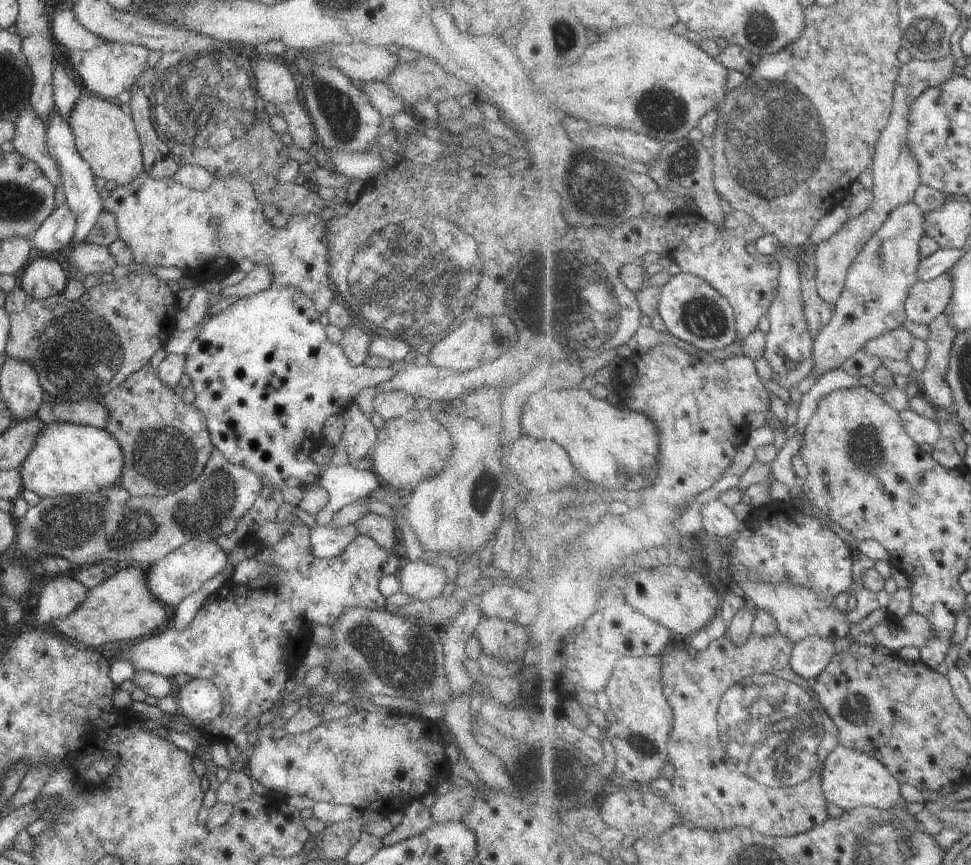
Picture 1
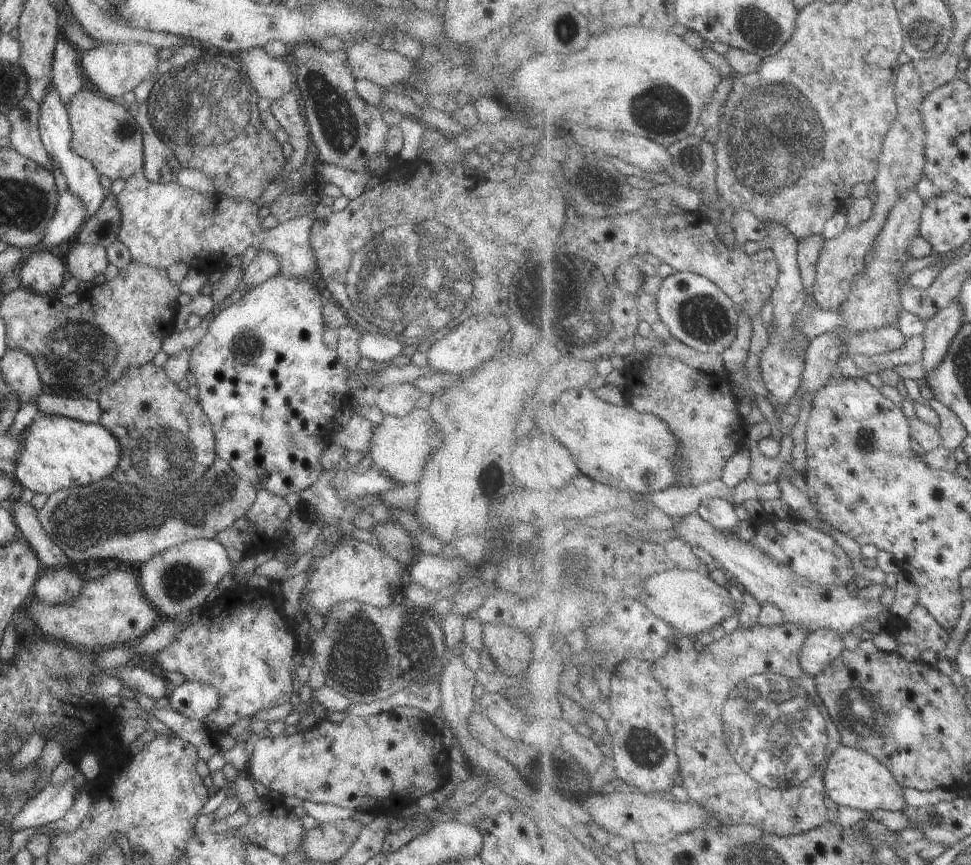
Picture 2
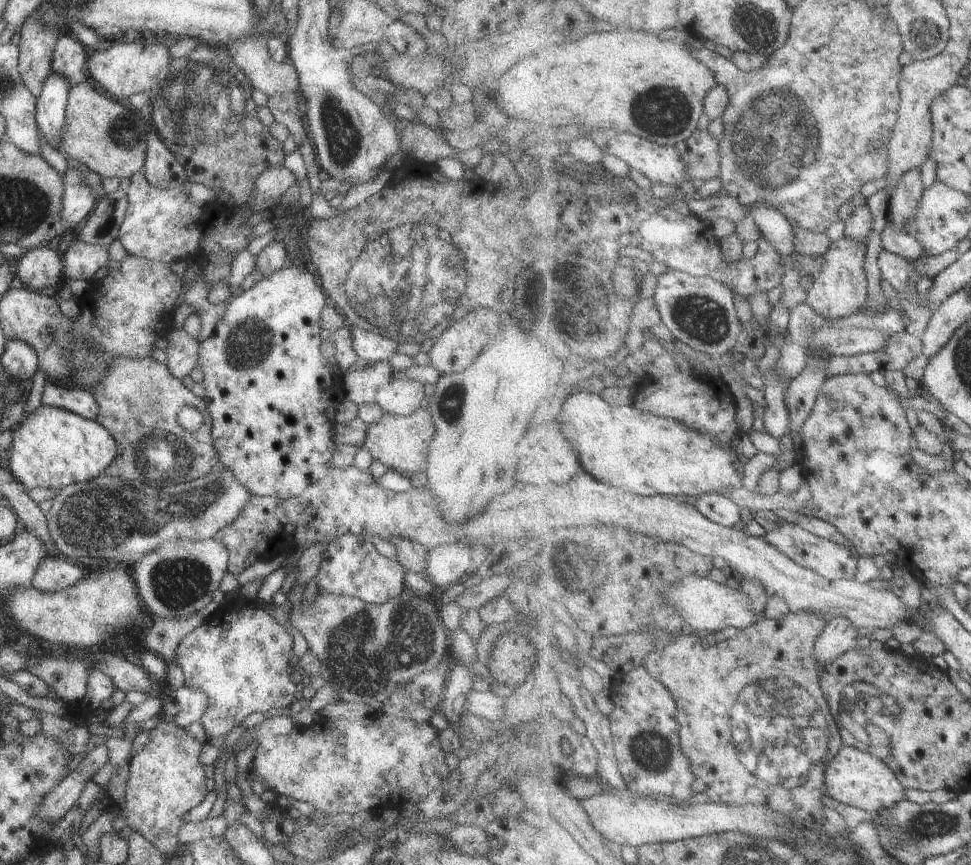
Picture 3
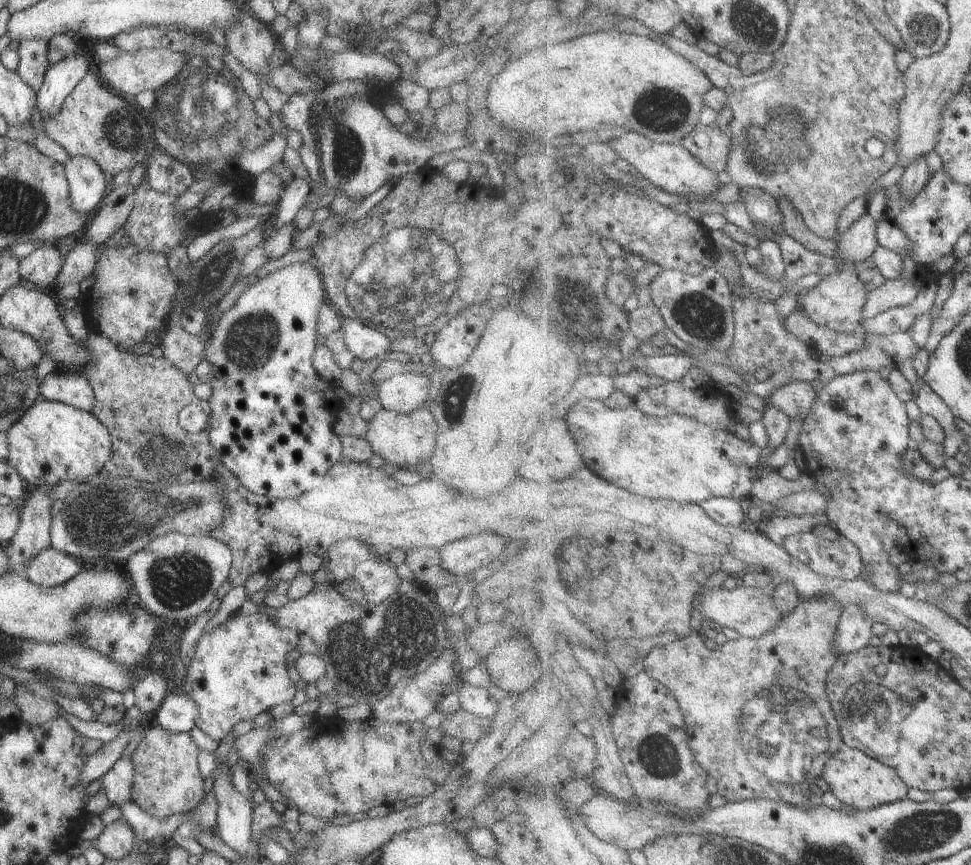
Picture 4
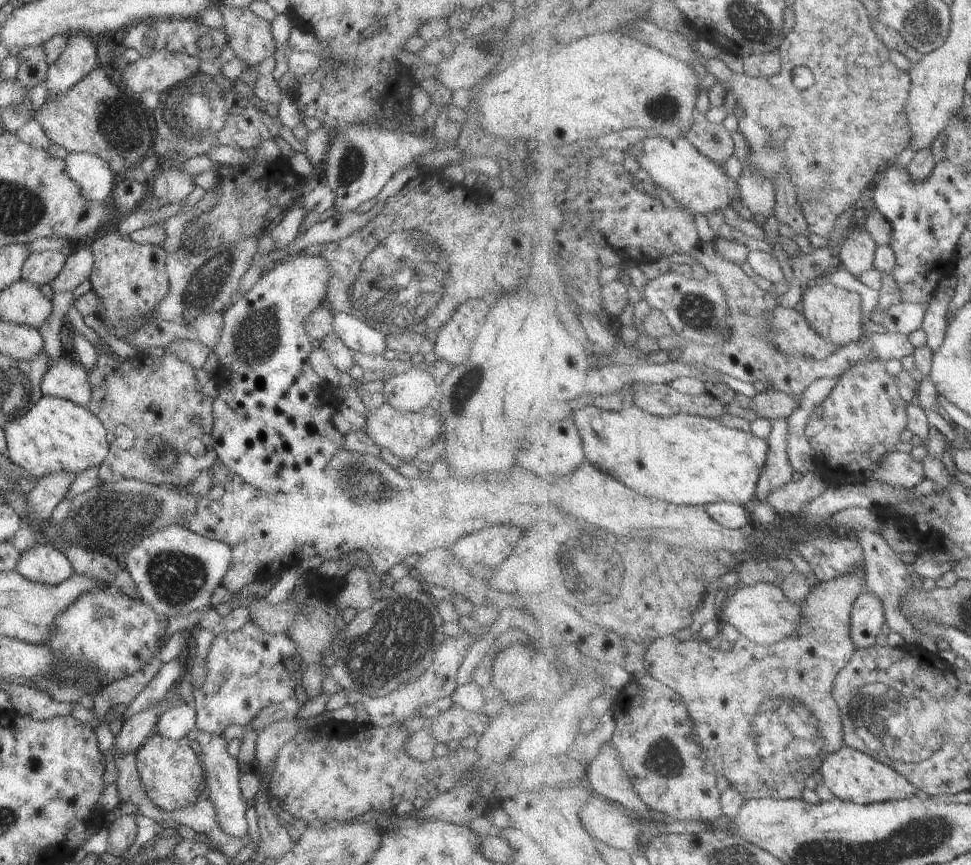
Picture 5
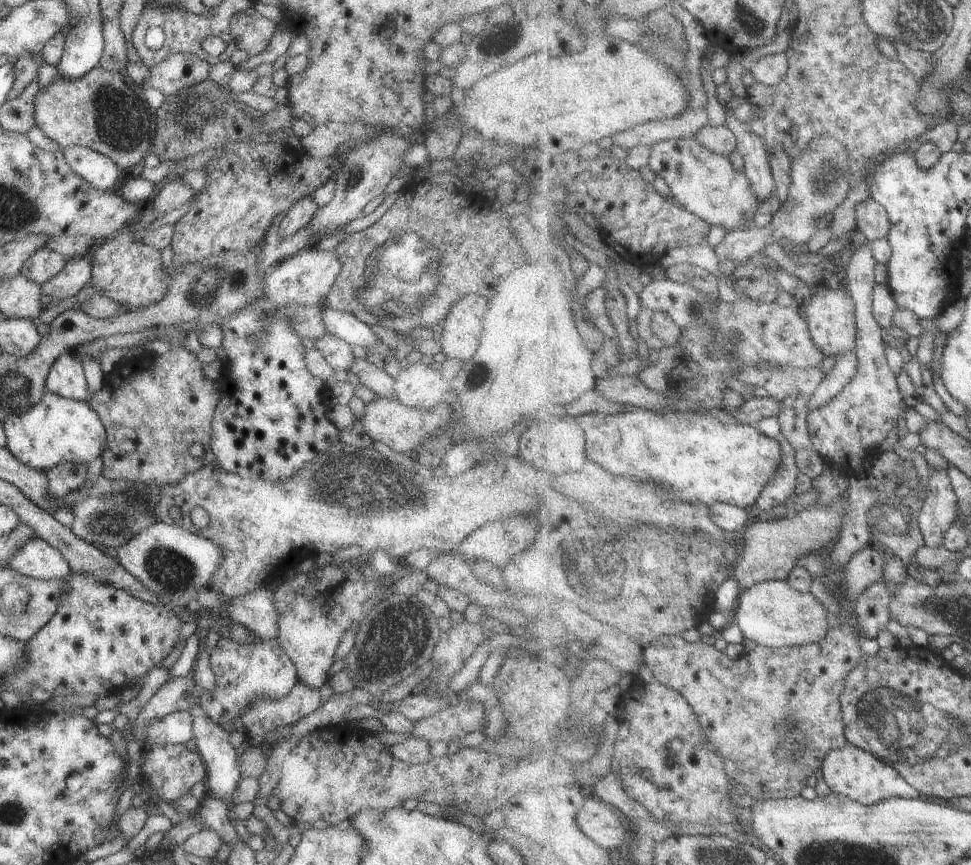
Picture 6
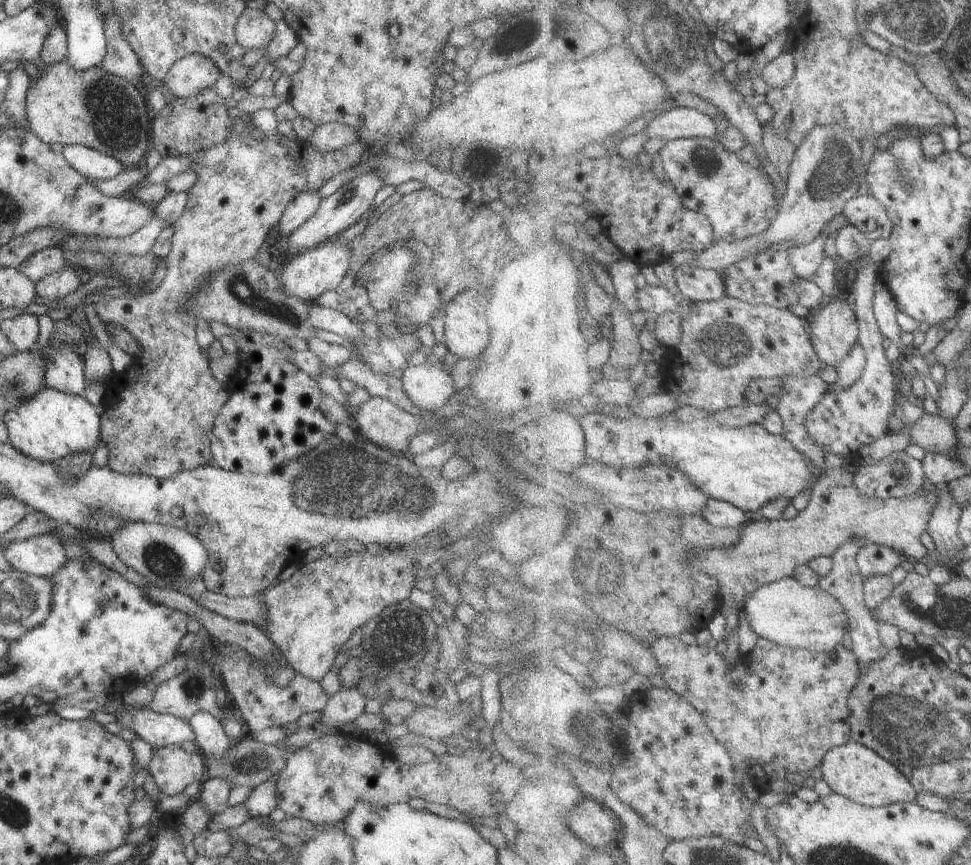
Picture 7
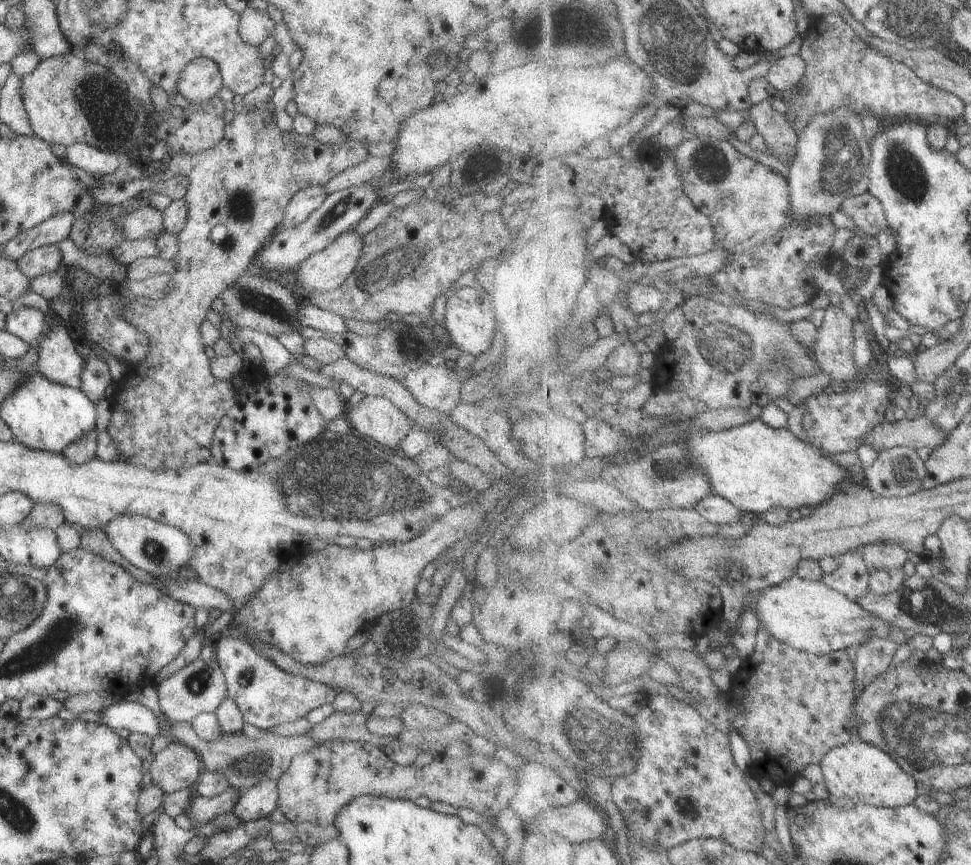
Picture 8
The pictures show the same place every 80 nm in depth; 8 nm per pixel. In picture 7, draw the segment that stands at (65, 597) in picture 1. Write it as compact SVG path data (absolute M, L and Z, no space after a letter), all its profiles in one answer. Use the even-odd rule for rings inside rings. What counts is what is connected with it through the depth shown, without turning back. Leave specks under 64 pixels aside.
M54 533L30 535L26 540L8 543L2 549L12 568L37 577L50 578L67 559L64 545Z

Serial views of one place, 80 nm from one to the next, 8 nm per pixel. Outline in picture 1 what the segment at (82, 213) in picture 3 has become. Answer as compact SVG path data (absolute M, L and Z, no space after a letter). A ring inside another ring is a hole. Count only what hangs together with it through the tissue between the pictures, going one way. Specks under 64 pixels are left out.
M66 202L56 207L34 233L31 238L32 246L39 250L39 254L46 256L52 252L60 252L73 240L76 217Z

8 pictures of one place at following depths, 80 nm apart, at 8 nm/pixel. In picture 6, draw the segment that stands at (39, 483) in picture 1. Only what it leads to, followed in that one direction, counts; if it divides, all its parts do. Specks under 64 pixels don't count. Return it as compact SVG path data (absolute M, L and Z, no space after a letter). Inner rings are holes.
M46 390L30 410L11 414L3 422L7 436L6 448L16 460L44 472L60 462L88 464L104 450L107 430L99 414L88 401L63 397Z

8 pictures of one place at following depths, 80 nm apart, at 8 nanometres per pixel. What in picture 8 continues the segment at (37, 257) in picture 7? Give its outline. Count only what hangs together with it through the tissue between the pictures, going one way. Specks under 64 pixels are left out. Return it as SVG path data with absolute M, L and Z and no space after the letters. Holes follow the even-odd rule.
M46 245L25 252L18 260L17 265L29 280L49 273L62 270L63 256L57 245Z

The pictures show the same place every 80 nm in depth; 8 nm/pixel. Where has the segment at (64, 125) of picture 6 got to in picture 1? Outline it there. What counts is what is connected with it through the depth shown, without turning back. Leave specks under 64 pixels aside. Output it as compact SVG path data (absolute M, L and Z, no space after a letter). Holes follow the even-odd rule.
M82 92L68 121L79 155L90 164L96 177L126 185L145 174L141 140L134 119L125 114L115 101L92 93L87 96Z

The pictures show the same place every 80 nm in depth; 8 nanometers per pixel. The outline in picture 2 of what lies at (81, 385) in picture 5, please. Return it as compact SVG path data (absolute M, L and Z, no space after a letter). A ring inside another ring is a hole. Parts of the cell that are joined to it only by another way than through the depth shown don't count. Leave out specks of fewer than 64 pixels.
M44 389L37 398L40 414L67 416L82 422L98 423L102 414L100 403Z

